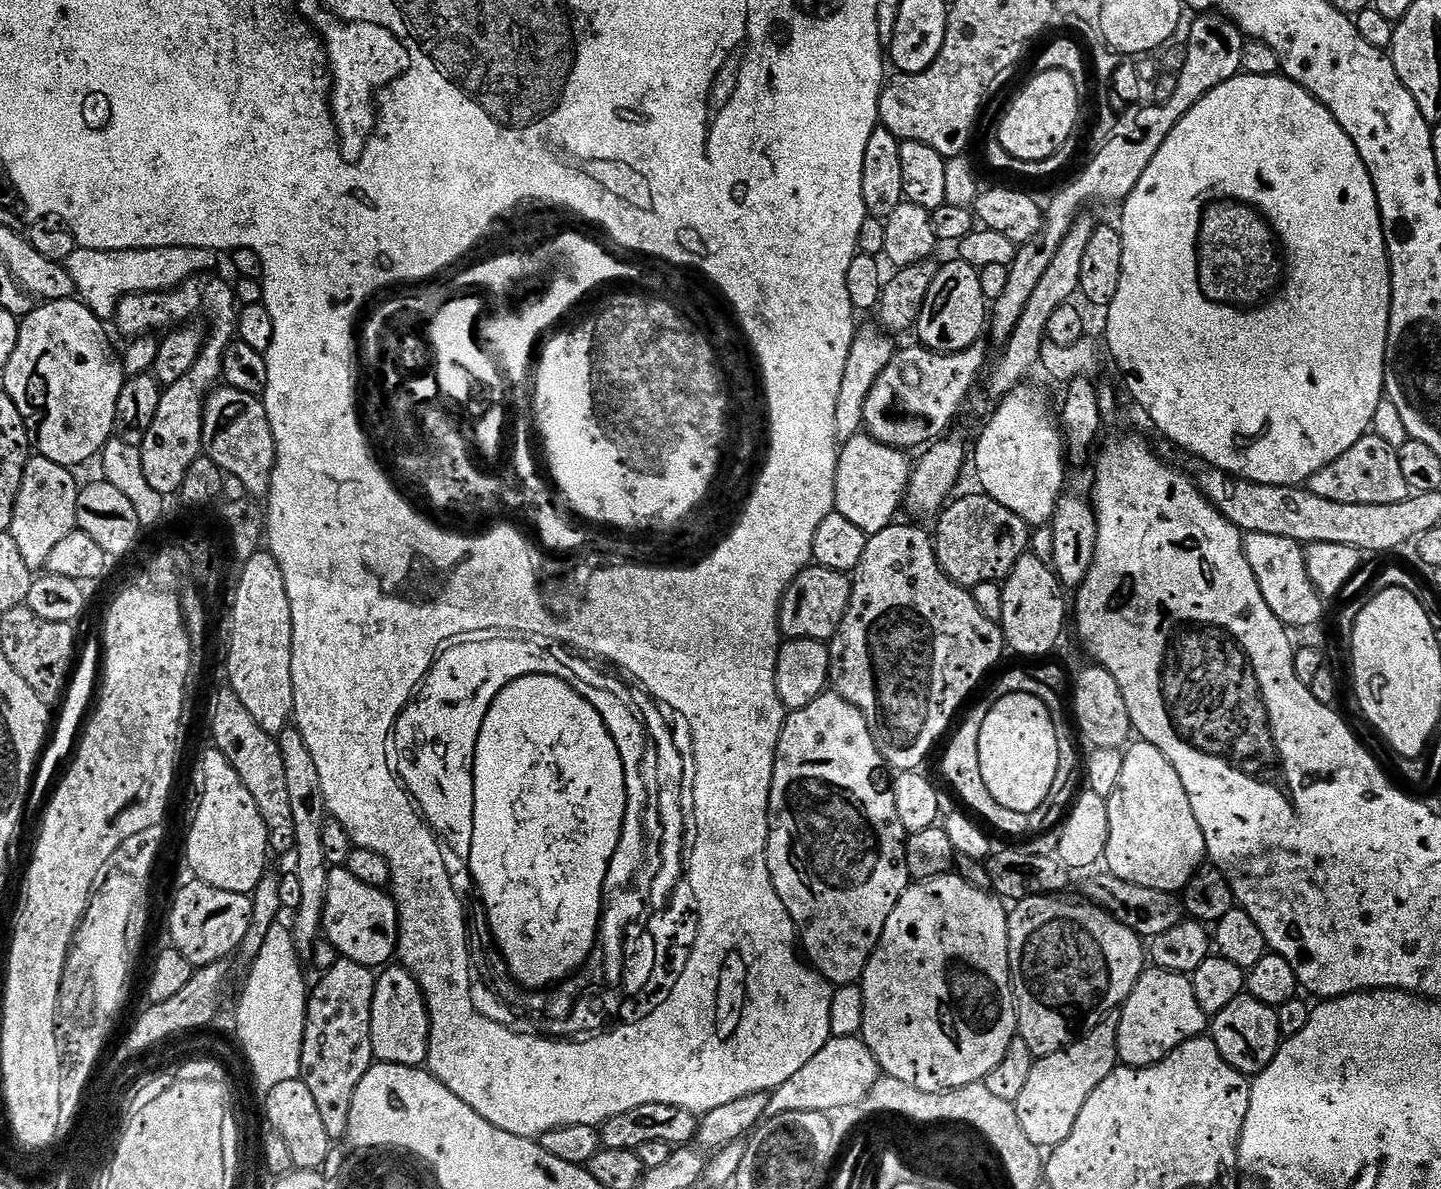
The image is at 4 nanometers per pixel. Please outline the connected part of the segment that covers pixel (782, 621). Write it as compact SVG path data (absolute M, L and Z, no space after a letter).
M805 566L788 585L778 605L778 628L789 640L827 641L835 634L835 624L841 621L852 593L849 577L828 568Z

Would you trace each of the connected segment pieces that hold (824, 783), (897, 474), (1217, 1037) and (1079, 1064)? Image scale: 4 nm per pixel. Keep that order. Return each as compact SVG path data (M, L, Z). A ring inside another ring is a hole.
M833 696L820 700L815 706L807 704L804 708L795 709L784 721L784 729L780 731L780 741L776 747L776 769L772 772L772 789L768 799L768 869L776 896L786 916L788 911L787 919L792 919L800 927L800 936L804 939L804 948L808 951L807 959L811 967L832 986L852 986L861 979L872 951L880 941L886 918L890 918L898 898L910 883L904 849L906 829L898 818L898 806L894 806L889 777L884 777L880 766L882 767L882 757L876 741L865 731L864 720L861 720L856 711L852 711L852 705L844 702L842 698Z
M857 434L843 441L836 456L836 511L842 514L842 518L850 518L850 522L854 522L854 526L866 534L875 534L889 527L897 519L895 516L900 508L900 500L902 504L906 496L910 460L908 464L904 456L907 455L903 451L878 444L867 434Z
M1241 994L1234 998L1234 1002L1230 1002L1230 1006L1215 1013L1210 1024L1210 1036L1232 1067L1245 1074L1255 1074L1272 1061L1272 1054L1282 1040L1276 1012L1277 1009L1265 1000L1259 1000L1251 994Z
M1115 1015L1096 1024L1084 1037L1073 1039L1062 1050L1039 1057L1030 1070L1030 1078L1022 1094L1015 1102L1016 1116L1026 1135L1041 1150L1061 1144L1070 1134L1072 1123L1078 1118L1078 1110L1086 1106L1086 1098L1094 1094L1098 1082L1102 1082L1118 1067L1116 1055Z

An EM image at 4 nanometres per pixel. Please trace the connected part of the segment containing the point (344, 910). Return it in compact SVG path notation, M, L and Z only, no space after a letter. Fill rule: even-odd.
M344 864L336 867L333 865L329 869L326 890L323 939L328 939L340 951L339 955L343 959L352 960L364 968L383 969L397 955L399 926L396 916L393 916L392 904L388 903L384 894L376 896L379 889L369 887L369 883L354 876Z

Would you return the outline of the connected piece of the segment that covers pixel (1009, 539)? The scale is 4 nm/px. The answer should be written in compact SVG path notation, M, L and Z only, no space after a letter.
M957 495L939 513L936 536L934 532L934 551L940 568L955 584L961 584L969 590L975 589L975 584L1003 581L1029 551L1029 524L994 497L979 495Z

